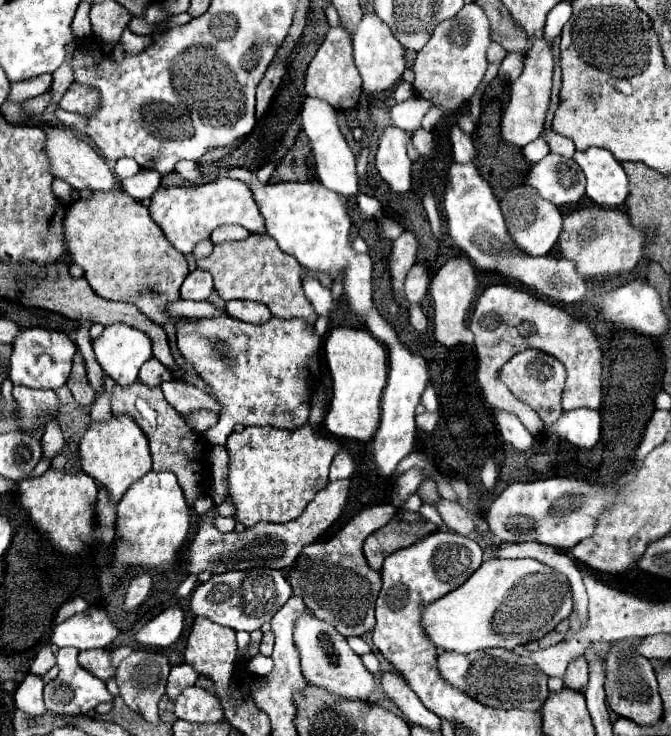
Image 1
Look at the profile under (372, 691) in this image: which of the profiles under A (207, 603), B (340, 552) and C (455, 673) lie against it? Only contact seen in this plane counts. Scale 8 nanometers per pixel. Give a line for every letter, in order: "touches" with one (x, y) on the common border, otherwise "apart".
A: apart
B: touches (327, 622)
C: apart

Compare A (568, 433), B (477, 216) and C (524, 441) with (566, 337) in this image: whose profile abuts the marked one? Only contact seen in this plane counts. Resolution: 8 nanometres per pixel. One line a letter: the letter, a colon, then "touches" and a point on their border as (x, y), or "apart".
A: touches (581, 407)
B: touches (553, 301)
C: touches (514, 415)

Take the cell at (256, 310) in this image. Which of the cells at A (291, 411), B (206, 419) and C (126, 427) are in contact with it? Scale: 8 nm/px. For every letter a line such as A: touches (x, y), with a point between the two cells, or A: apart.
A: touches (247, 321)
B: apart
C: apart

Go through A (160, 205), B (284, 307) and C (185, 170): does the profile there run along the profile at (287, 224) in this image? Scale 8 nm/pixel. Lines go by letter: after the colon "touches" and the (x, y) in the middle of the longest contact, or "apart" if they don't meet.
A: touches (254, 199)
B: touches (283, 251)
C: apart

